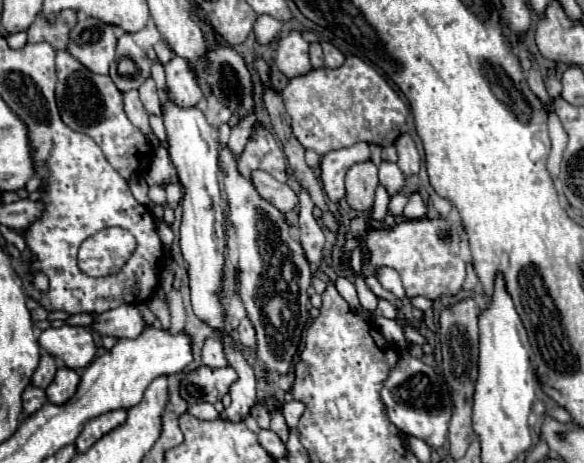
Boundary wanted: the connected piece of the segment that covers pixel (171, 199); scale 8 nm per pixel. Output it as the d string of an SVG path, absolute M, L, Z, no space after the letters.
M168 184L168 186L166 186L166 198L168 198L168 204L170 204L172 208L176 208L178 202L180 202L180 198L182 198L182 188L180 188L180 184Z

